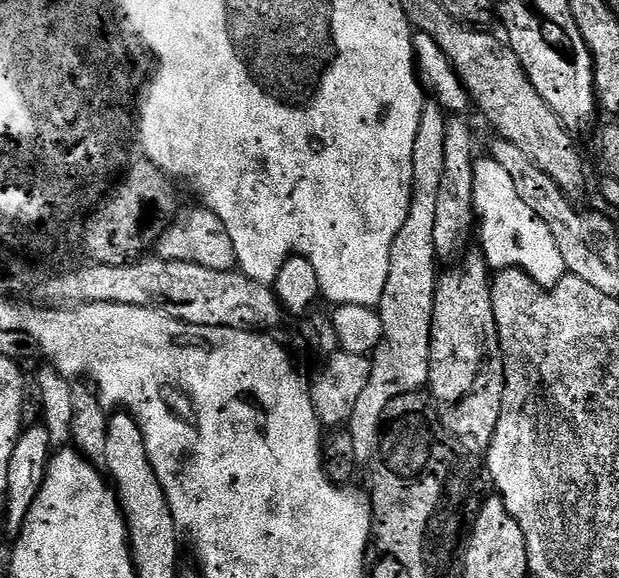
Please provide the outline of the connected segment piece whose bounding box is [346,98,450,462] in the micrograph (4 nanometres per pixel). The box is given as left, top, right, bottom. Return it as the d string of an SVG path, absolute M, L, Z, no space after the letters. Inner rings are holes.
M425 99L422 106L422 114L418 118L418 134L414 138L414 162L412 163L412 201L410 202L410 210L406 214L406 222L402 222L402 230L398 230L398 238L394 238L394 246L390 246L390 274L386 274L386 290L382 290L382 298L378 305L378 311L382 318L382 326L384 327L384 337L380 339L380 345L376 347L374 355L371 357L372 373L366 382L366 386L362 390L362 394L358 397L358 402L354 402L354 410L352 417L346 421L346 429L353 436L354 449L357 451L357 458L360 462L367 461L374 453L380 444L380 424L384 421L384 411L386 406L390 406L390 402L394 402L394 398L404 396L407 392L419 392L427 385L428 382L428 363L430 362L430 342L432 341L432 319L434 318L434 298L436 297L436 281L438 279L438 261L436 259L436 251L434 250L434 221L436 221L436 211L438 203L438 186L442 183L443 169L443 147L446 146L446 126L450 119L449 113L444 111L443 105L437 103L435 99Z

